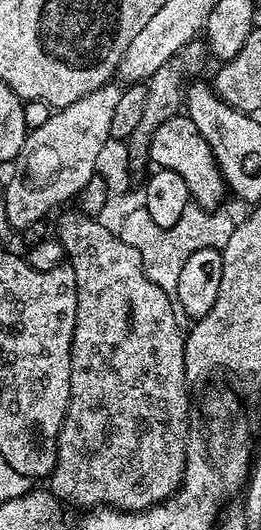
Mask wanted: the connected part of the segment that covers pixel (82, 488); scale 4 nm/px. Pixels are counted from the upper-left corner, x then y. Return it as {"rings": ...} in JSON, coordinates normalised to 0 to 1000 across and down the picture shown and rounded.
{"rings":[[[307,396],[249,400],[218,415],[211,447],[238,460],[261,504],[276,506],[287,517],[295,598],[287,600],[287,630],[272,645],[272,751],[257,758],[257,781],[226,811],[211,887],[203,896],[184,900],[180,913],[222,945],[253,953],[257,949],[299,951],[310,962],[406,957],[441,958],[456,966],[552,966],[559,958],[590,958],[594,953],[617,951],[678,926],[709,894],[716,862],[728,858],[724,738],[732,738],[732,726],[709,713],[709,626],[690,608],[678,606],[686,589],[651,553],[613,545],[590,532],[579,532],[575,525],[563,525],[529,472],[513,464],[494,464],[487,457],[471,457],[437,432],[429,438],[410,425],[383,423],[372,411]]]}

